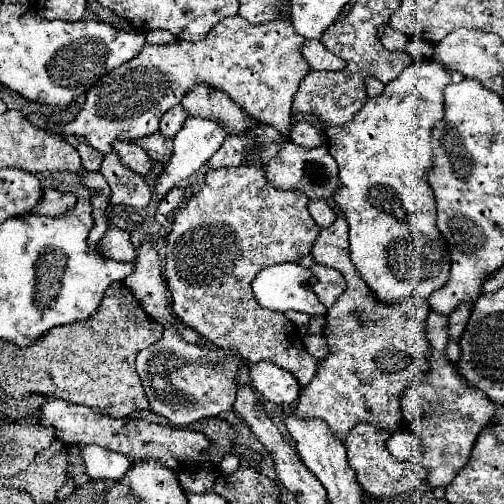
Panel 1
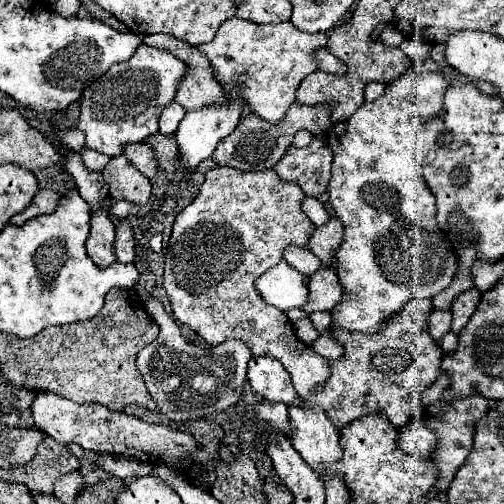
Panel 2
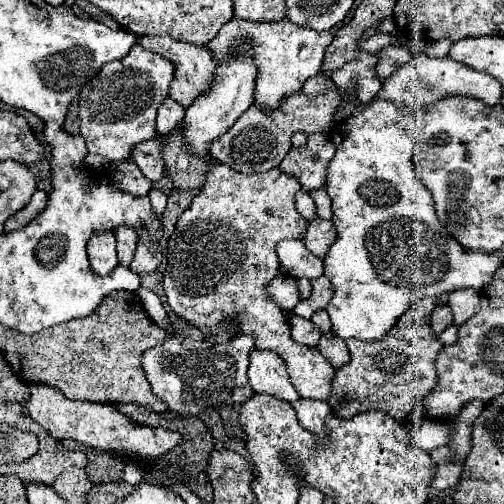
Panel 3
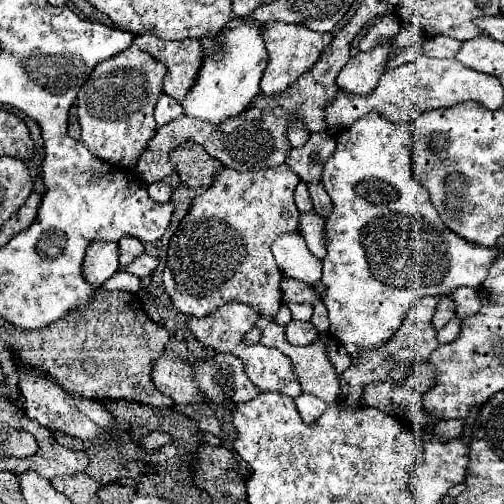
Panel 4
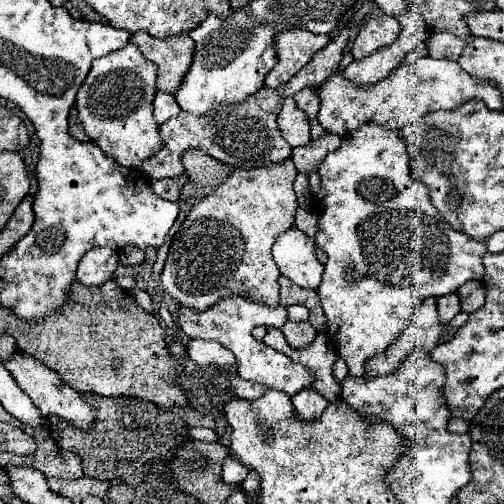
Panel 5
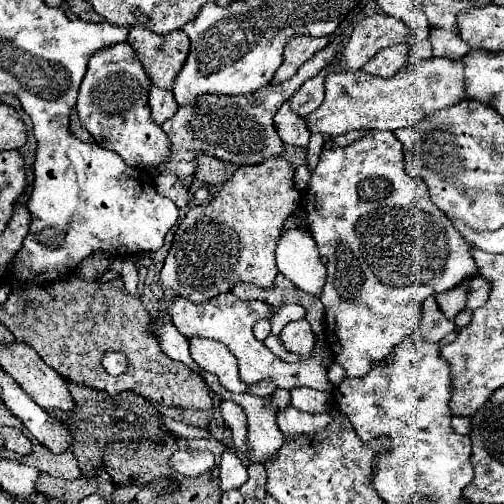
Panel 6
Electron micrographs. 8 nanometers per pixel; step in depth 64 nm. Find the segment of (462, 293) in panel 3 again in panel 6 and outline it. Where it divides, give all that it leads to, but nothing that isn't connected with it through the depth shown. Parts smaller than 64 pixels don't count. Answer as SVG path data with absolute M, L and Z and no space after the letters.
M476 276L468 280L468 298L466 298L466 308L476 310L488 300L488 282L482 280L482 276Z

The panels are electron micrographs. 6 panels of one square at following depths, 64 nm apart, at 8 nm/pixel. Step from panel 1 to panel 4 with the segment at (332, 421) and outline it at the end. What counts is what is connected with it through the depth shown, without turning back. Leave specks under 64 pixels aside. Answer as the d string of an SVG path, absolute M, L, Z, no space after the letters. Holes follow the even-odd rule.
M314 212L300 216L300 234L316 258L326 256L326 220ZM422 298L418 300L408 316L404 318L402 326L396 330L396 334L382 346L372 348L372 350L360 350L358 356L352 360L350 368L346 372L342 372L338 376L340 380L340 394L338 394L338 402L348 406L348 408L364 408L364 388L368 384L374 382L390 382L394 386L400 386L402 382L406 382L406 378L410 376L414 364L418 360L430 360L430 354L440 346L436 340L436 330L432 328L432 314L436 310L438 300L436 298Z

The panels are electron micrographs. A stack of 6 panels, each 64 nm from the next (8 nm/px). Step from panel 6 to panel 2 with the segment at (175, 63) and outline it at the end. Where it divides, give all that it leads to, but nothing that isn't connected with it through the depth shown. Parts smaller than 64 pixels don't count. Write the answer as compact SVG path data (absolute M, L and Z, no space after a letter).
M148 34L144 36L144 44L174 52L180 60L184 60L190 66L188 76L182 80L176 92L178 104L182 104L186 110L200 110L212 104L224 106L224 88L214 80L208 60L204 60L204 56L200 56L190 44L184 44L182 40L170 34Z

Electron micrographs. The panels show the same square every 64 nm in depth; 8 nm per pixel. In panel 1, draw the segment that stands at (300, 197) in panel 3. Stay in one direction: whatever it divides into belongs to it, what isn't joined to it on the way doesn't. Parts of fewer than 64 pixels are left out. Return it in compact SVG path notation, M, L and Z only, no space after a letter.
M314 200L308 204L308 210L314 218L314 222L320 226L320 228L328 228L334 220L336 220L336 212L328 206L328 202L324 200Z

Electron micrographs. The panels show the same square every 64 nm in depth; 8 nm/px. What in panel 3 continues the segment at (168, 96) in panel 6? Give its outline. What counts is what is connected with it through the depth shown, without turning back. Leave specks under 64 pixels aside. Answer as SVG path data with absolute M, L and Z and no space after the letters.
M170 98L166 104L162 104L158 108L158 118L156 118L158 120L156 122L158 132L160 134L170 134L182 122L182 118L184 118L184 108Z

